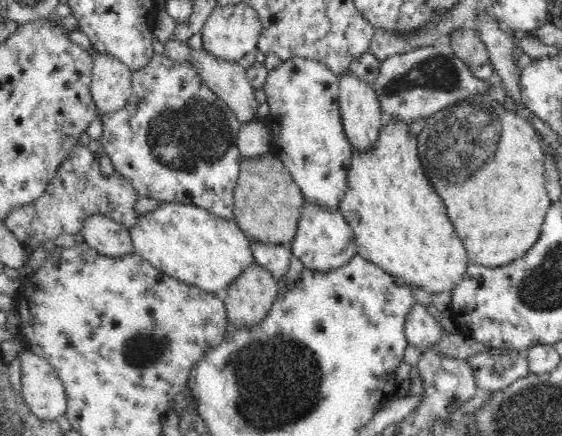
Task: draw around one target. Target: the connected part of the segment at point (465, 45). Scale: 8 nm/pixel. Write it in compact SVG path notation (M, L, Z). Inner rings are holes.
M459 28L453 31L450 34L450 46L469 68L477 69L490 60L488 48L475 28Z

